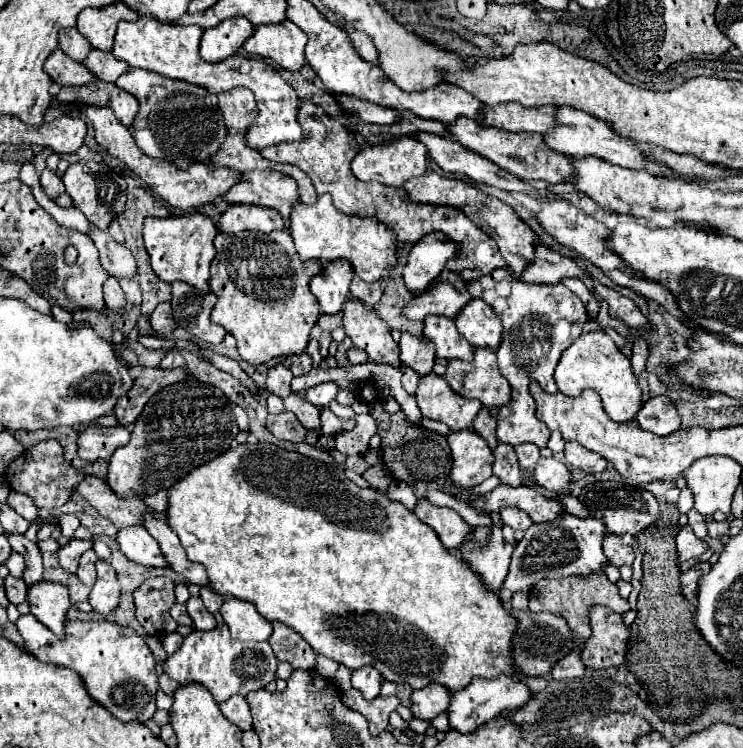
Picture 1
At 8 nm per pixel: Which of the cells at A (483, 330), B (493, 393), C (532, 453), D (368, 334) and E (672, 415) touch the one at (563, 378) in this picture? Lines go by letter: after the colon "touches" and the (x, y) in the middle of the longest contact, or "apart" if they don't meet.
A: apart
B: apart
C: apart
D: apart
E: touches (637, 411)

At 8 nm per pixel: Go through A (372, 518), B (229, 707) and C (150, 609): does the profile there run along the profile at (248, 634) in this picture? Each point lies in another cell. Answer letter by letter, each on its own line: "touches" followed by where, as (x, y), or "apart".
A: touches (253, 604)
B: apart
C: apart

